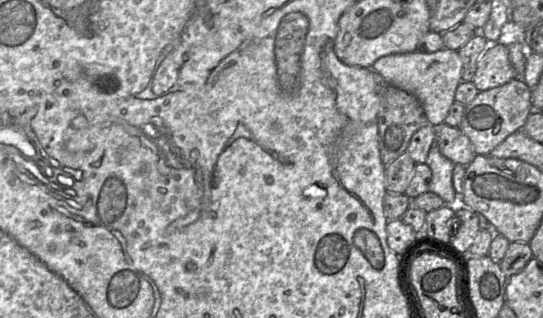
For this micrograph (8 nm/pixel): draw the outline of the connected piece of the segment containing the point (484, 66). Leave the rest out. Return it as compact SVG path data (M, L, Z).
M487 40L486 49L478 59L477 70L473 77L473 83L476 88L479 90L479 92L488 90L501 86L515 78L517 78L517 74L510 62L507 45L504 43L497 43L493 46L488 46Z

